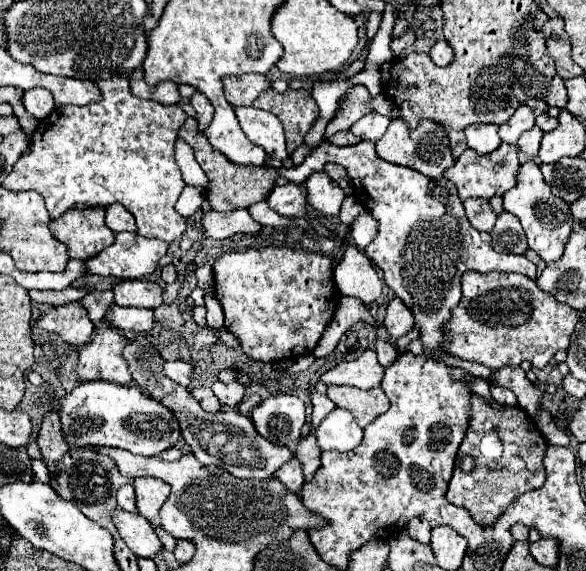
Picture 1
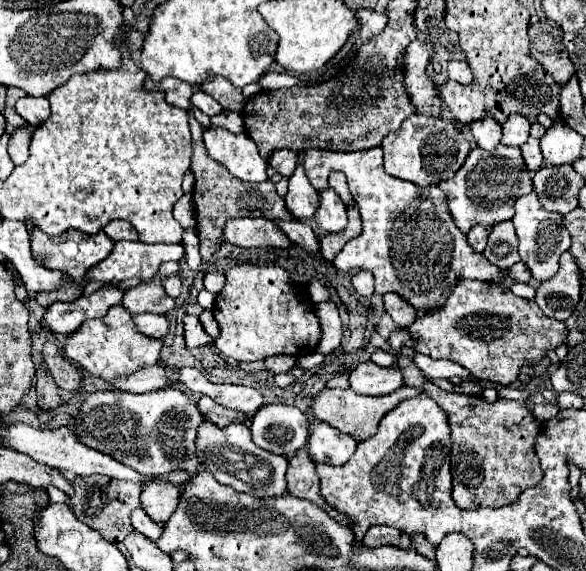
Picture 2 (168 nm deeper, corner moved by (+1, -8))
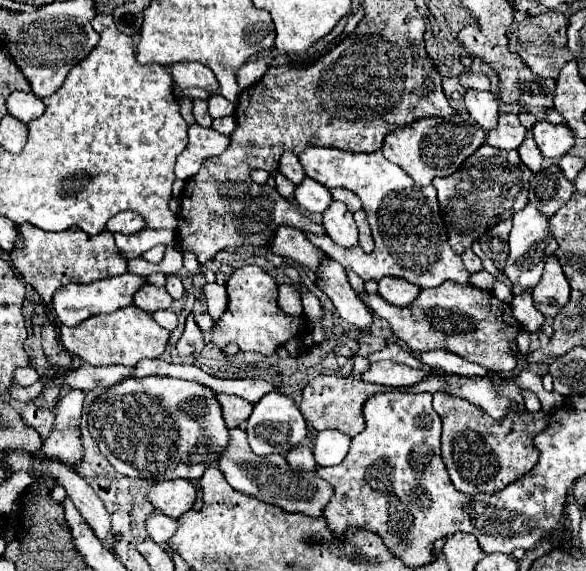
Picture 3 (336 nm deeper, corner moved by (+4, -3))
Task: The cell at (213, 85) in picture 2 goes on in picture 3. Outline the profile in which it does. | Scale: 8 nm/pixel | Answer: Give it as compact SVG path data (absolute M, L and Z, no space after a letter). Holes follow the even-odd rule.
M182 63L172 65L172 79L178 87L200 87L208 93L218 93L220 83L216 81L216 75L200 63Z

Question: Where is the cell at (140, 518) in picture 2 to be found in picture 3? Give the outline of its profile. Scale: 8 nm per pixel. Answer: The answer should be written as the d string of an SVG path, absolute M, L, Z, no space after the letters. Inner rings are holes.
M152 513L148 519L146 519L146 531L148 531L148 537L154 539L156 543L166 543L172 533L176 531L176 519L172 517L166 517L162 513Z

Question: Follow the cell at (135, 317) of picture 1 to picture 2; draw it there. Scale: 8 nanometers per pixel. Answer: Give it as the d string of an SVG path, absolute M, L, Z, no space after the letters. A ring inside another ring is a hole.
M137 314L135 316L135 326L145 336L165 338L171 324L169 324L167 316L159 316L159 314Z

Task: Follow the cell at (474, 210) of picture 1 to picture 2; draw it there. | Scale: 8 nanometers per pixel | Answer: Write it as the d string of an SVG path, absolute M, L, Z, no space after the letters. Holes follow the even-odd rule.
M475 226L475 228L469 232L467 240L469 240L469 246L471 246L475 252L483 252L485 246L487 246L487 228Z

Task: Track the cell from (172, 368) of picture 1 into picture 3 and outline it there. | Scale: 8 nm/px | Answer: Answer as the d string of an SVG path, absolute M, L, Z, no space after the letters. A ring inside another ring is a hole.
M80 365L78 369L64 373L62 379L68 387L90 391L90 389L106 389L110 385L116 385L128 377L134 377L134 367L124 365L110 365L110 367L94 367L94 365Z

